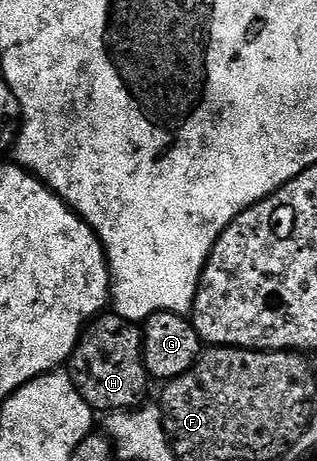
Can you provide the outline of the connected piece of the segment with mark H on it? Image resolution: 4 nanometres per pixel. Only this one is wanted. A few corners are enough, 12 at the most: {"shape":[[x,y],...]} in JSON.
{"shape":[[106,311],[69,356],[98,414],[136,409],[151,378],[142,326]]}

